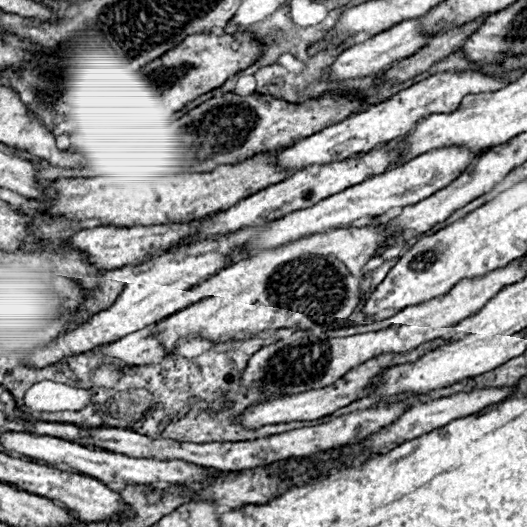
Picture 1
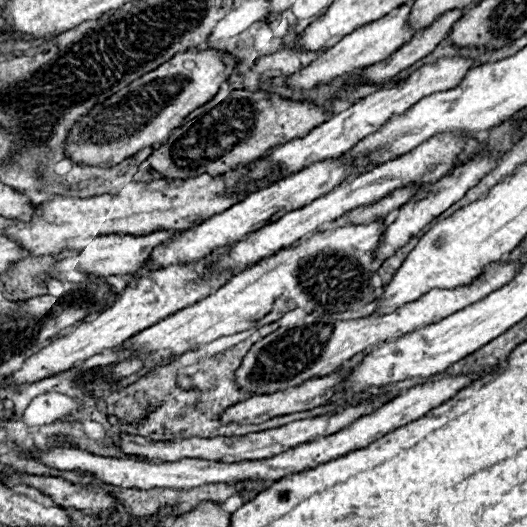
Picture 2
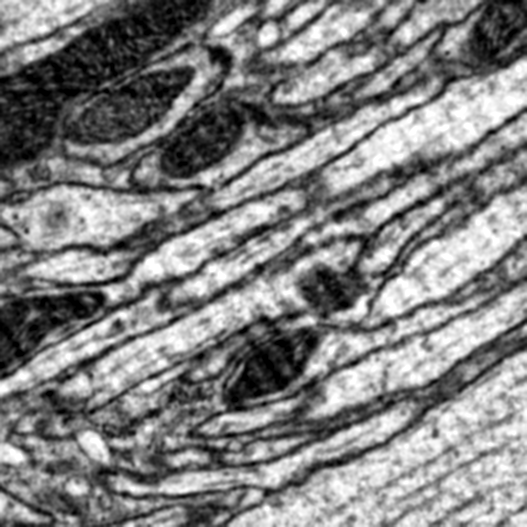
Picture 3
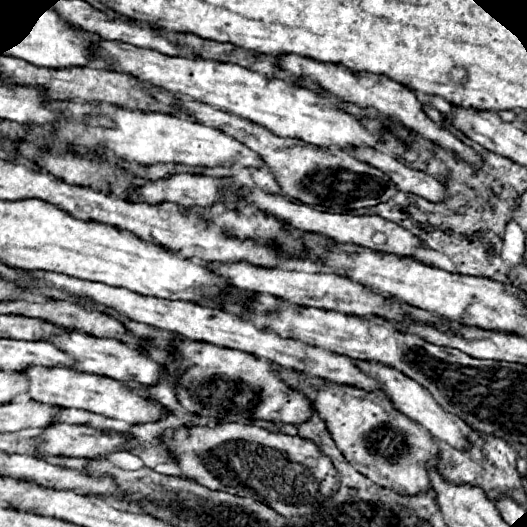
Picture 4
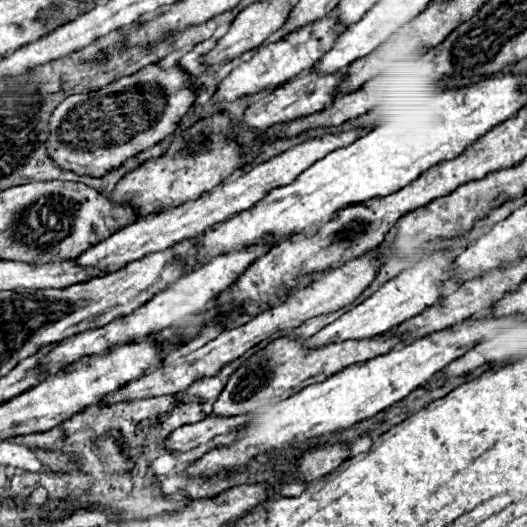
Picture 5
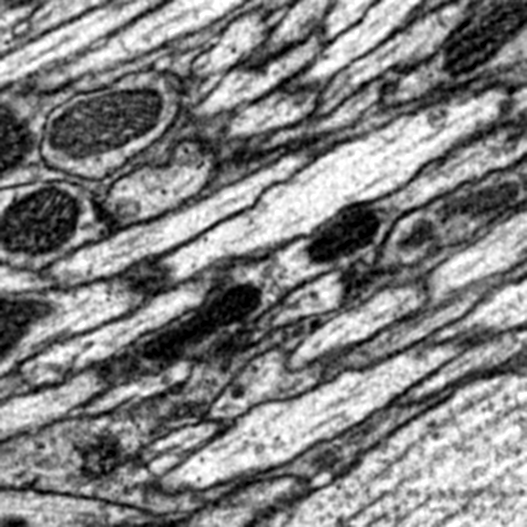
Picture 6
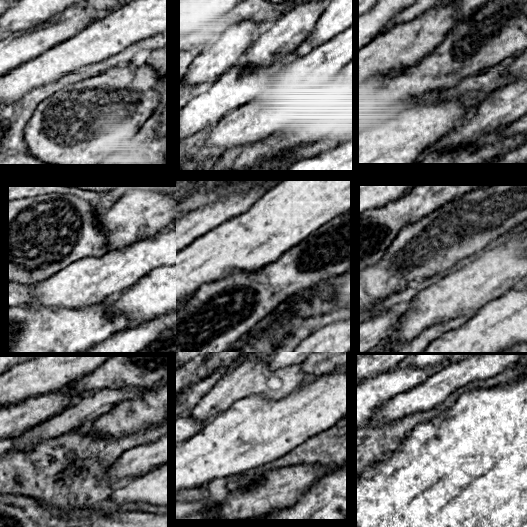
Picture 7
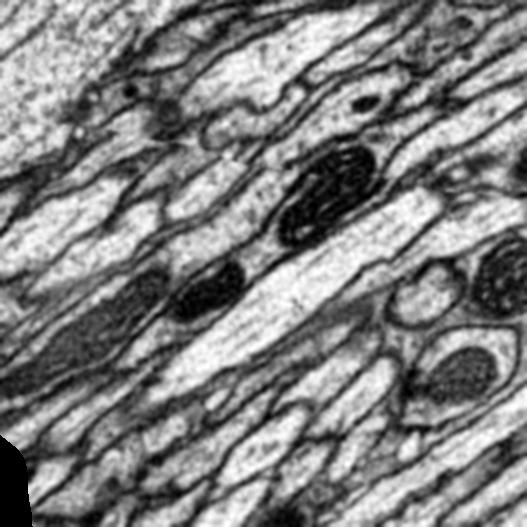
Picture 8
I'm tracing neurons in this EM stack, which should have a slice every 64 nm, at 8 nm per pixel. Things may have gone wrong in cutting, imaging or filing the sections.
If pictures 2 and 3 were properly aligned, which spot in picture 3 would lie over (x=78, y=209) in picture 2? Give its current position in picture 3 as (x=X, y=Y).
(x=84, y=201)

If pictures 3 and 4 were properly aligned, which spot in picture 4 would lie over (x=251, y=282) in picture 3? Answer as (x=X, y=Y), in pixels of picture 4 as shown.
(x=285, y=259)

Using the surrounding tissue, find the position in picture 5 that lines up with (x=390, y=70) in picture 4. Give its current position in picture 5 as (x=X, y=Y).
(x=308, y=490)

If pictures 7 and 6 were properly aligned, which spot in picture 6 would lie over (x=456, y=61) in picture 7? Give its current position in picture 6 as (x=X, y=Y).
(x=449, y=74)

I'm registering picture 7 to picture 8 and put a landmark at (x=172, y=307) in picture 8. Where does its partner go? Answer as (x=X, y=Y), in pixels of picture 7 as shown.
(x=376, y=244)

